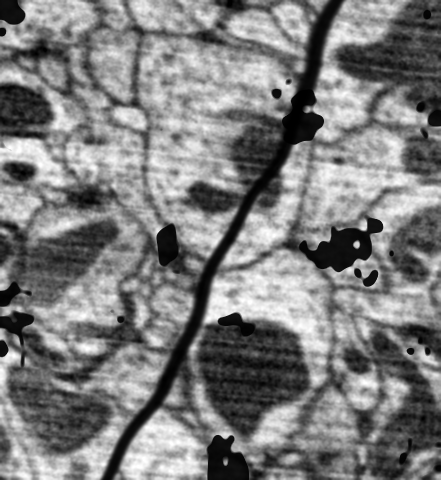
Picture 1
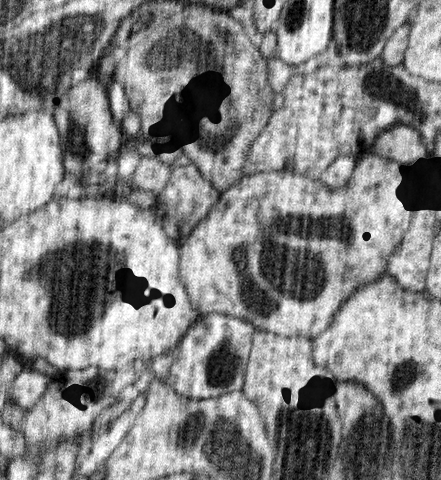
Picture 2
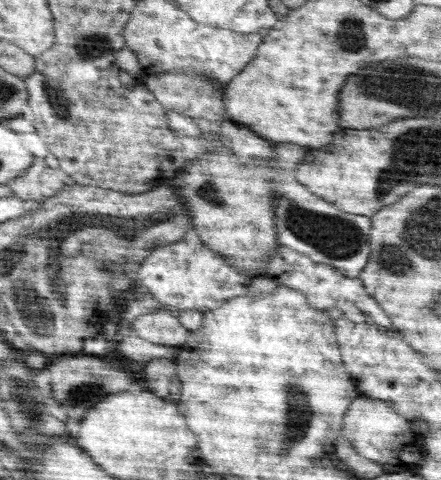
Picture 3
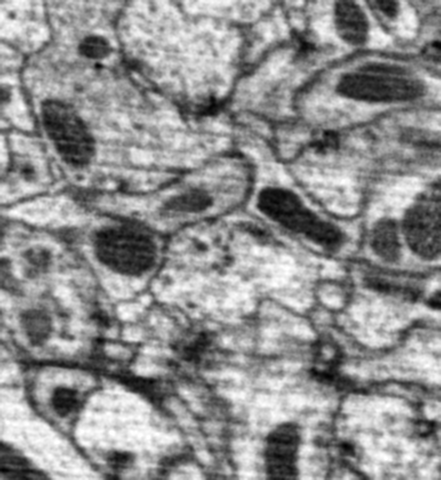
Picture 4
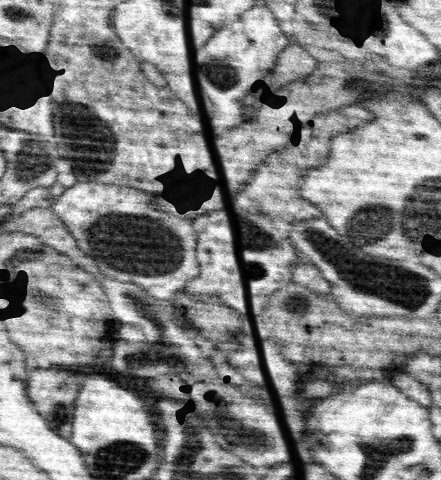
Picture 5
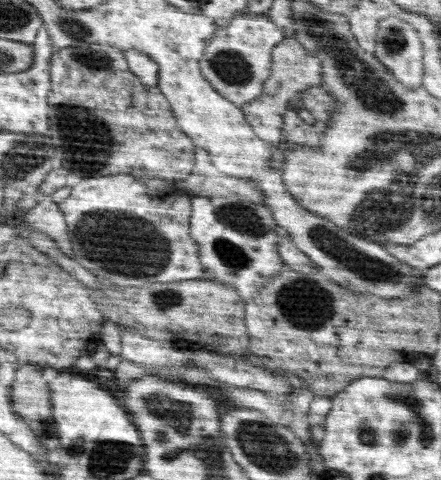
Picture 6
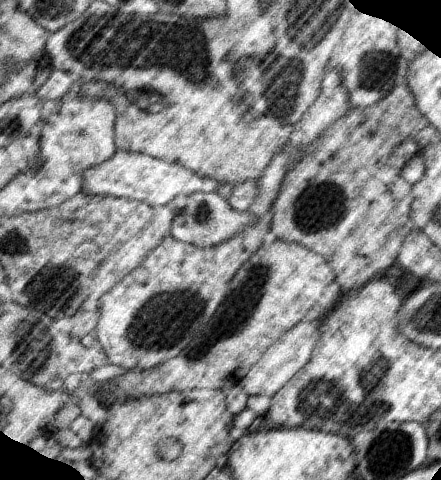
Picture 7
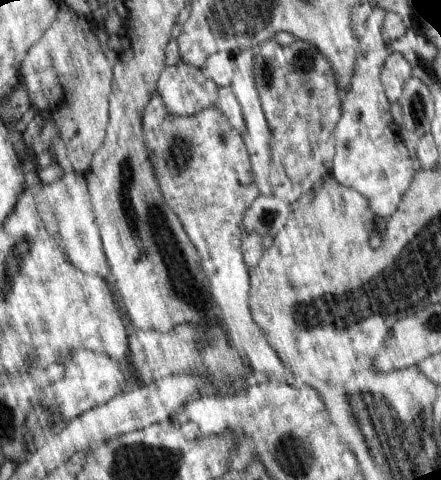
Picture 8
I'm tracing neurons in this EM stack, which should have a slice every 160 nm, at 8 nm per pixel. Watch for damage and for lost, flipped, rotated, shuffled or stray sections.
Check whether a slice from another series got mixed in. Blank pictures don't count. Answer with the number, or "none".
none

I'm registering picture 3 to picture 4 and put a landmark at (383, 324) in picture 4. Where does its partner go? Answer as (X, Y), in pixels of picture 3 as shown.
(383, 324)

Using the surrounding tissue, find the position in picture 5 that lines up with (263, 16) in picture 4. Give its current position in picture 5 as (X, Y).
(250, 18)

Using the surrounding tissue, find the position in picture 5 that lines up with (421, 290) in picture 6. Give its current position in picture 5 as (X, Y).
(414, 291)

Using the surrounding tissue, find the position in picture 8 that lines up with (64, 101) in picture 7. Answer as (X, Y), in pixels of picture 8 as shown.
(418, 169)

